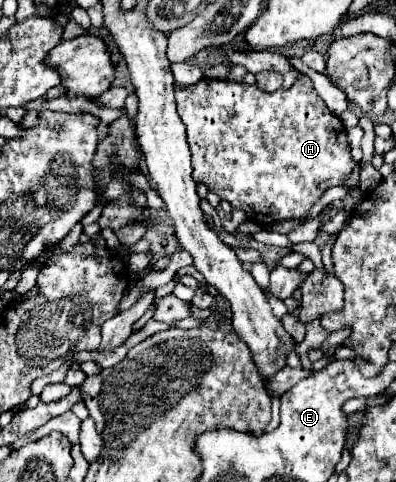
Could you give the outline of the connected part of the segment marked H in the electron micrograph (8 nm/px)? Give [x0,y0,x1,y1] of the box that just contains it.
[175,76,357,226]

